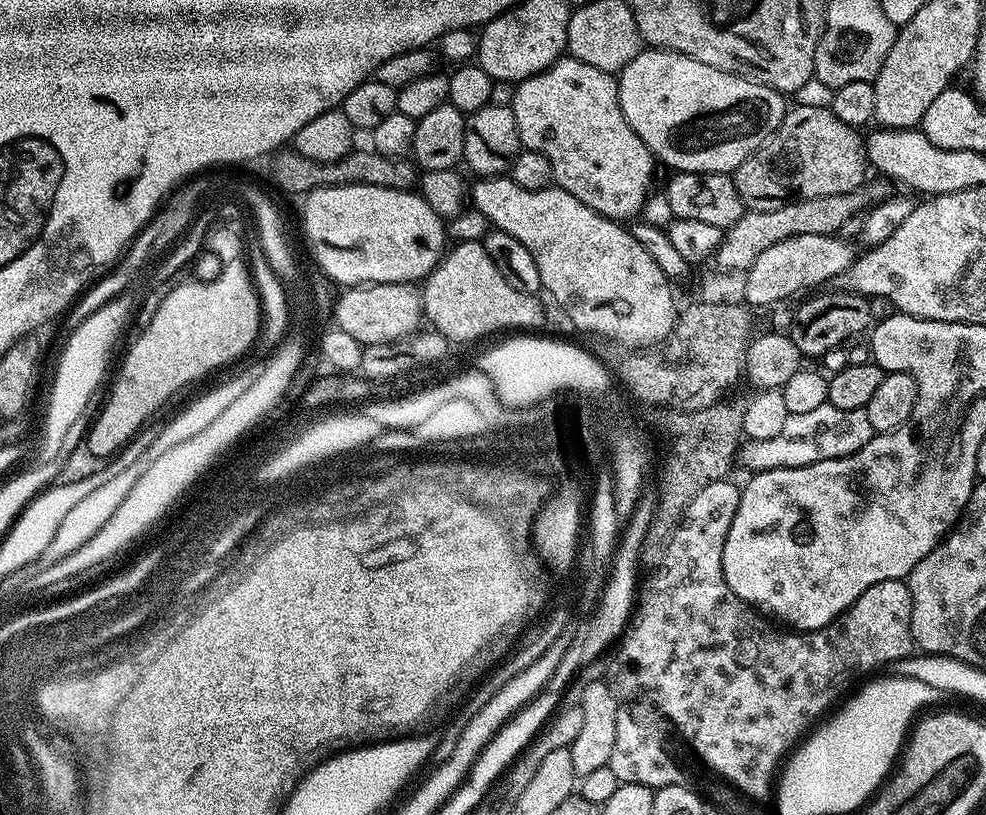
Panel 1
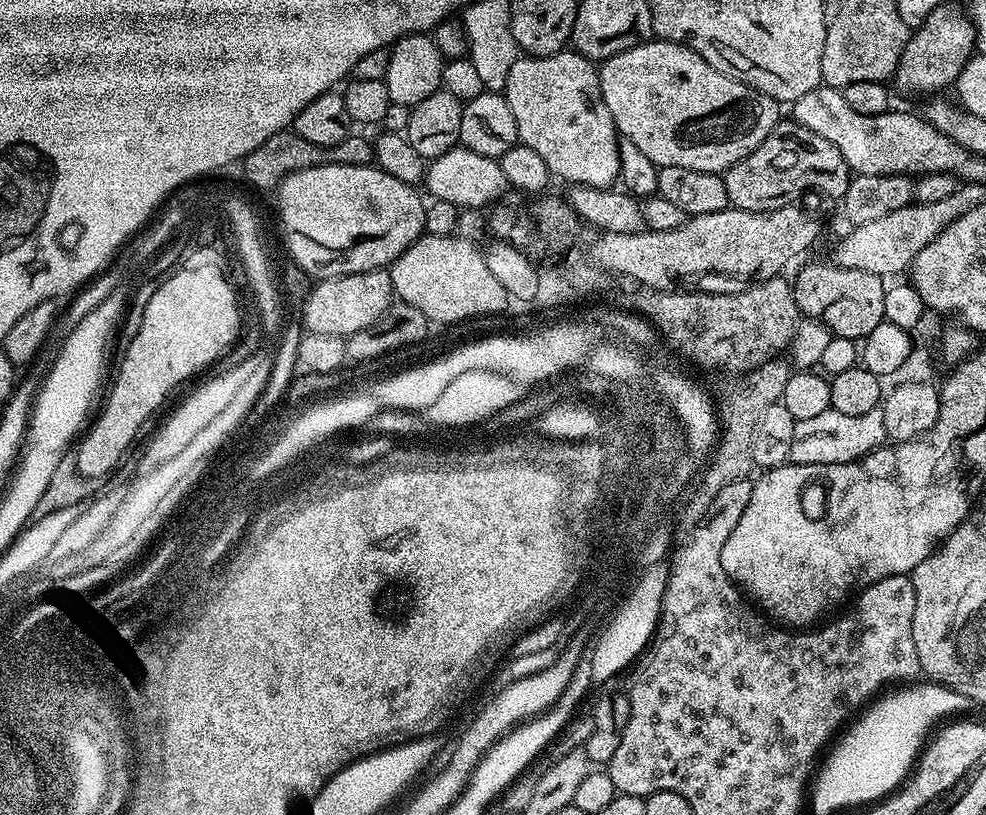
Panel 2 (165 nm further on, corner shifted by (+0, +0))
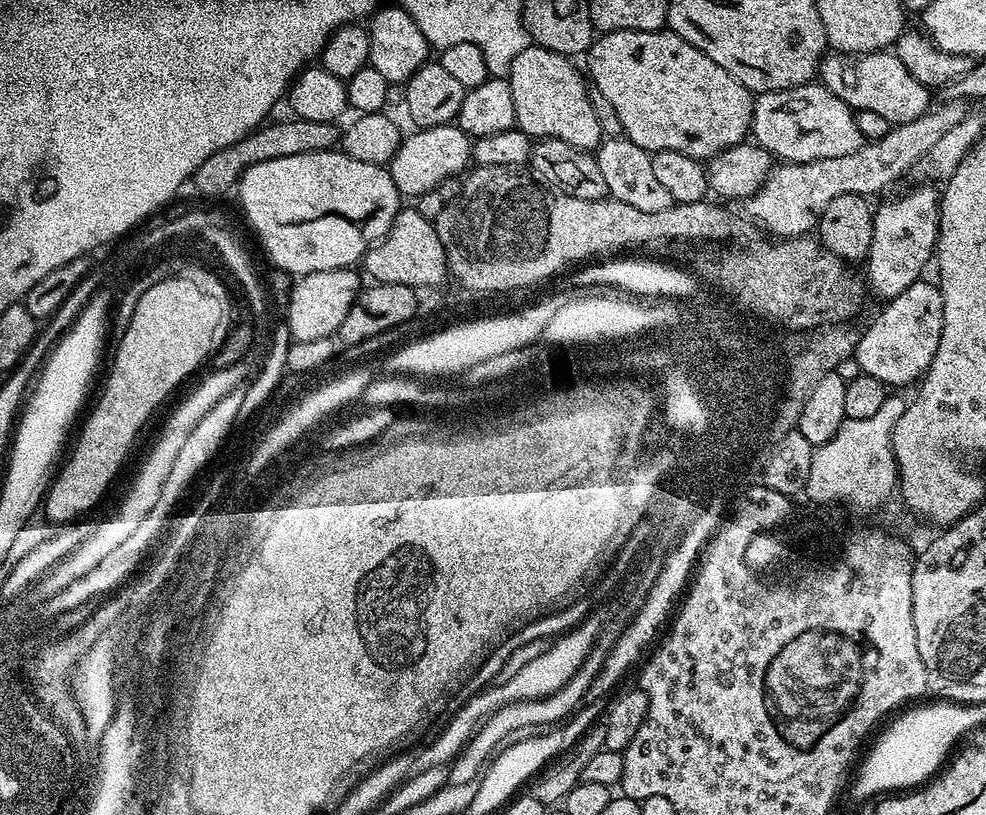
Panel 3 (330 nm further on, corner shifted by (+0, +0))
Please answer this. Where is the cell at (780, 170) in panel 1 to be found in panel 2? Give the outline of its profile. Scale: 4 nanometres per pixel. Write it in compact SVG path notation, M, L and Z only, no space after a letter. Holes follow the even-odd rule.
M781 122L749 156L730 166L723 178L731 207L747 212L769 212L795 205L799 201L796 199L807 192L843 198L850 169L834 142L826 142L826 138L814 134L814 130L806 130L801 124Z

